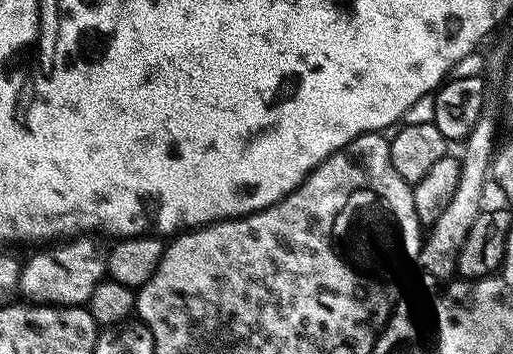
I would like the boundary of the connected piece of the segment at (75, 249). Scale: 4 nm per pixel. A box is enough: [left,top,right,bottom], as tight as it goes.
[20,238,107,305]

